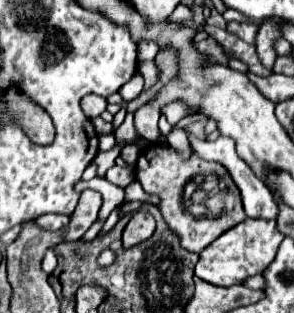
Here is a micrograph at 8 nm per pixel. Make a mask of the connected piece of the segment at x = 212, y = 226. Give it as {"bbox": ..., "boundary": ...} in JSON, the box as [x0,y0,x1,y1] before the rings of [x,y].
{"bbox":[135,142,247,254],"boundary":[[[153,142],[149,146],[145,146],[141,150],[141,156],[137,160],[137,168],[135,168],[135,178],[141,182],[143,190],[149,194],[149,196],[159,196],[159,212],[161,216],[165,218],[169,230],[173,230],[177,236],[179,236],[179,242],[181,242],[181,248],[189,250],[189,252],[195,252],[199,254],[203,248],[207,248],[217,236],[221,236],[225,230],[233,228],[235,224],[239,224],[241,220],[247,218],[247,214],[243,212],[243,204],[241,200],[237,198],[235,202],[235,208],[233,212],[229,214],[223,214],[219,218],[195,218],[193,214],[185,212],[183,208],[183,202],[181,202],[181,196],[183,196],[183,188],[189,180],[193,180],[195,176],[201,176],[201,174],[215,174],[215,176],[223,176],[227,174],[227,170],[219,164],[211,164],[211,162],[205,162],[197,156],[193,156],[191,160],[181,160],[181,156],[173,150],[173,148],[163,148],[161,144]]]}

